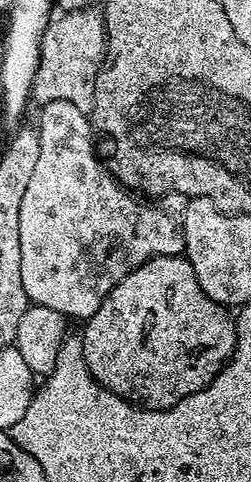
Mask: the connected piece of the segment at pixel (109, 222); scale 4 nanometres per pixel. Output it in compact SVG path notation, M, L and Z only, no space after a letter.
M53 101L41 106L40 112L42 114L39 115L38 122L36 122L40 139L40 156L36 158L36 168L32 170L32 179L28 179L24 199L20 199L20 283L24 283L27 302L52 308L53 311L62 313L67 319L73 319L73 317L89 319L92 315L96 315L96 311L100 311L100 303L104 303L108 291L112 291L112 287L116 287L116 283L120 283L120 279L124 279L124 275L136 271L136 267L145 265L146 261L153 257L179 256L185 250L186 244L180 232L179 222L175 218L173 221L164 210L153 209L152 206L137 201L137 199L142 199L135 196L133 192L127 191L111 177L106 166L98 159L96 137L92 132L89 116L82 113L80 107L72 107L72 103Z

